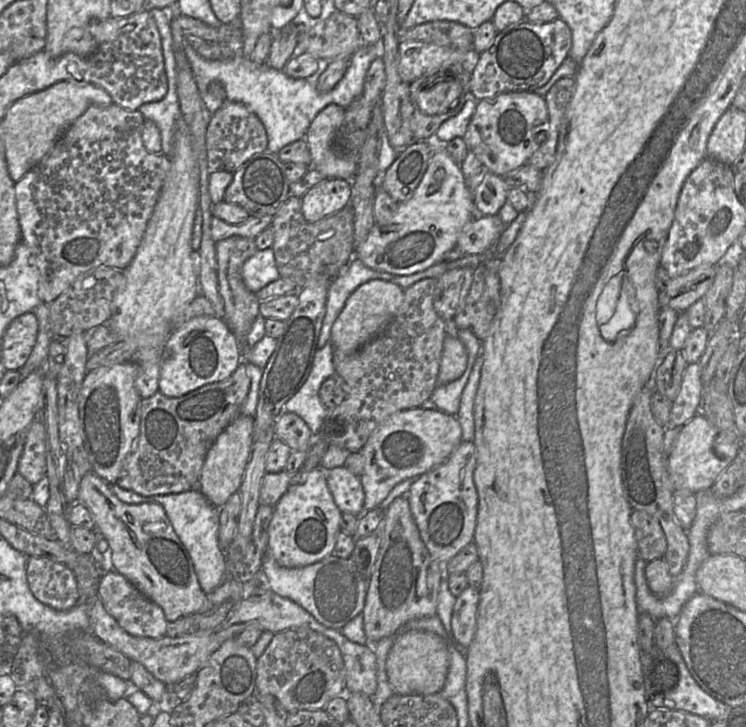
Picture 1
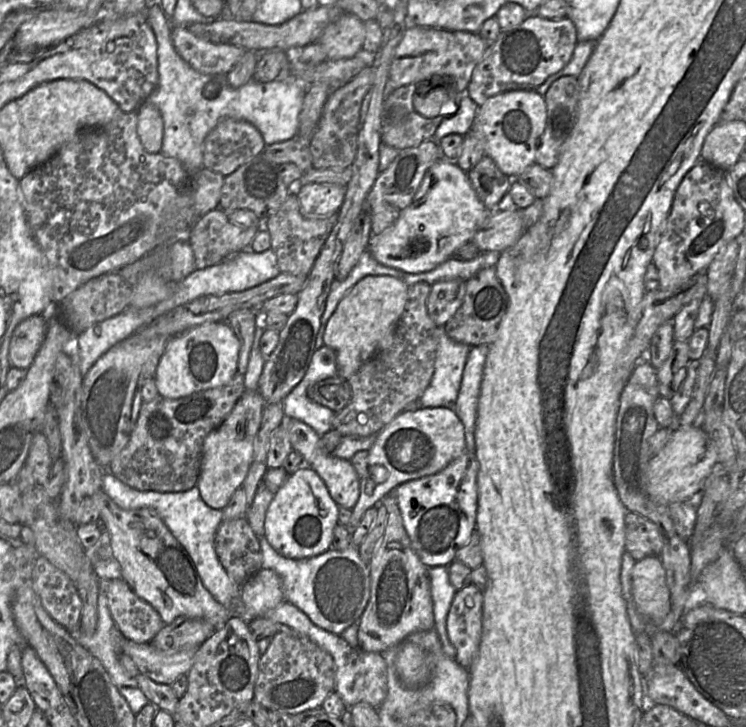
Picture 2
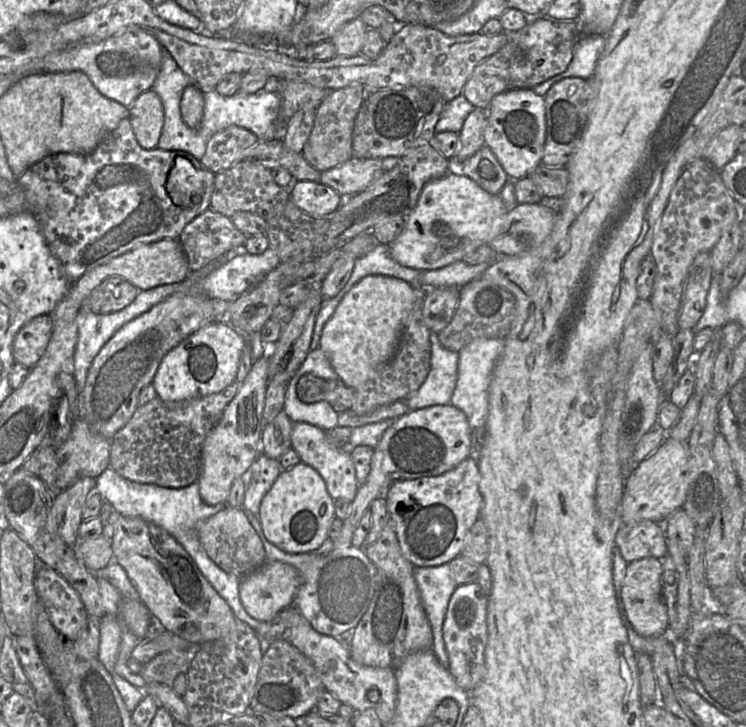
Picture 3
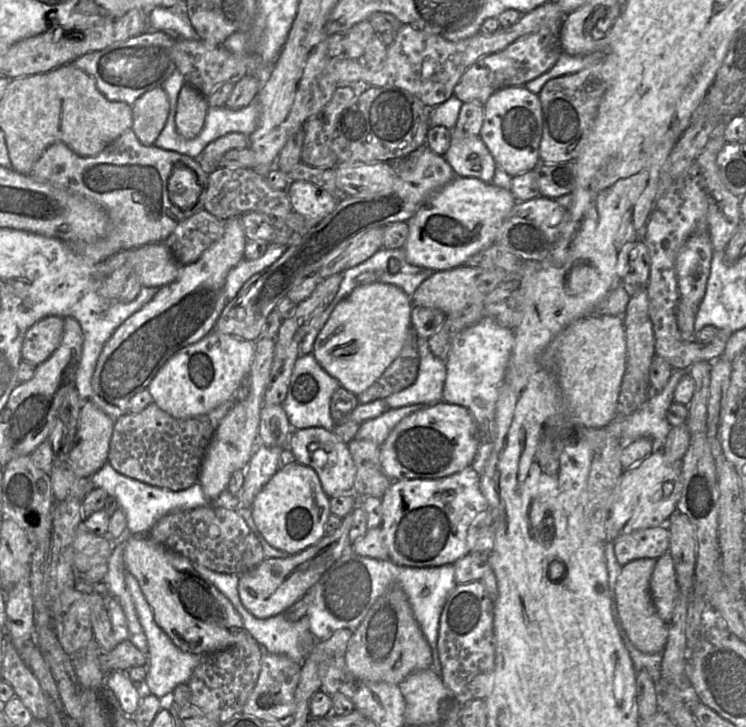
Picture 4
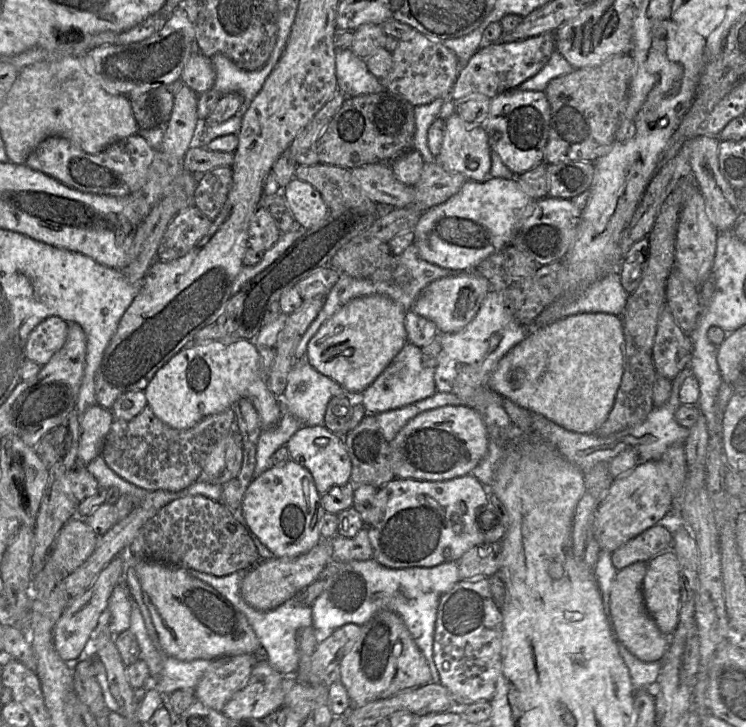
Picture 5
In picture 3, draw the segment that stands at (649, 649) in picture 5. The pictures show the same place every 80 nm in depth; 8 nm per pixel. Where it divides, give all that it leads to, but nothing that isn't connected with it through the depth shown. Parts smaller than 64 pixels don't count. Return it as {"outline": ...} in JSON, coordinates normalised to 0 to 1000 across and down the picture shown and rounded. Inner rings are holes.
{"outline":[[[861,768],[842,774],[832,809],[832,823],[842,856],[861,876],[894,872],[895,843],[887,816],[887,770]]]}

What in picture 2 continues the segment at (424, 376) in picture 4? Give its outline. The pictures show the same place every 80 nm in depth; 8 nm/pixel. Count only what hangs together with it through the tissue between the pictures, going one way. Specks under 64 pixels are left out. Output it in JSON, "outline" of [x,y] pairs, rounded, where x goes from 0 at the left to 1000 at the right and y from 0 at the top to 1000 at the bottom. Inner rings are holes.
{"outline":[[[586,450],[586,458],[582,513],[560,553],[566,560],[597,560],[609,564],[631,476],[603,466],[595,450]]]}

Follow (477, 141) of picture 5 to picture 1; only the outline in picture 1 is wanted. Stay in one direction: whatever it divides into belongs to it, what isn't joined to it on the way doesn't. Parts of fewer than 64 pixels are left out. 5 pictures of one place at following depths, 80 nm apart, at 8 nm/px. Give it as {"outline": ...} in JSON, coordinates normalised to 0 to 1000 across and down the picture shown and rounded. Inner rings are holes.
{"outline":[[[650,235],[643,252],[634,263],[637,293],[639,296],[668,296],[681,275],[684,257],[676,245]]]}

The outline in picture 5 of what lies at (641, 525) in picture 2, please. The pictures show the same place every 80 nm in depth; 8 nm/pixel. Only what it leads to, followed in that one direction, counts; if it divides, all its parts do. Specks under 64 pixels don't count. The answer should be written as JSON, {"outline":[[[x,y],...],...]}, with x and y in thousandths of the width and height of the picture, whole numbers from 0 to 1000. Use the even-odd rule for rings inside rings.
{"outline":[[[879,721],[840,744],[820,762],[820,774],[827,785],[853,773],[869,774],[879,763],[898,757],[902,736],[897,722]]]}

